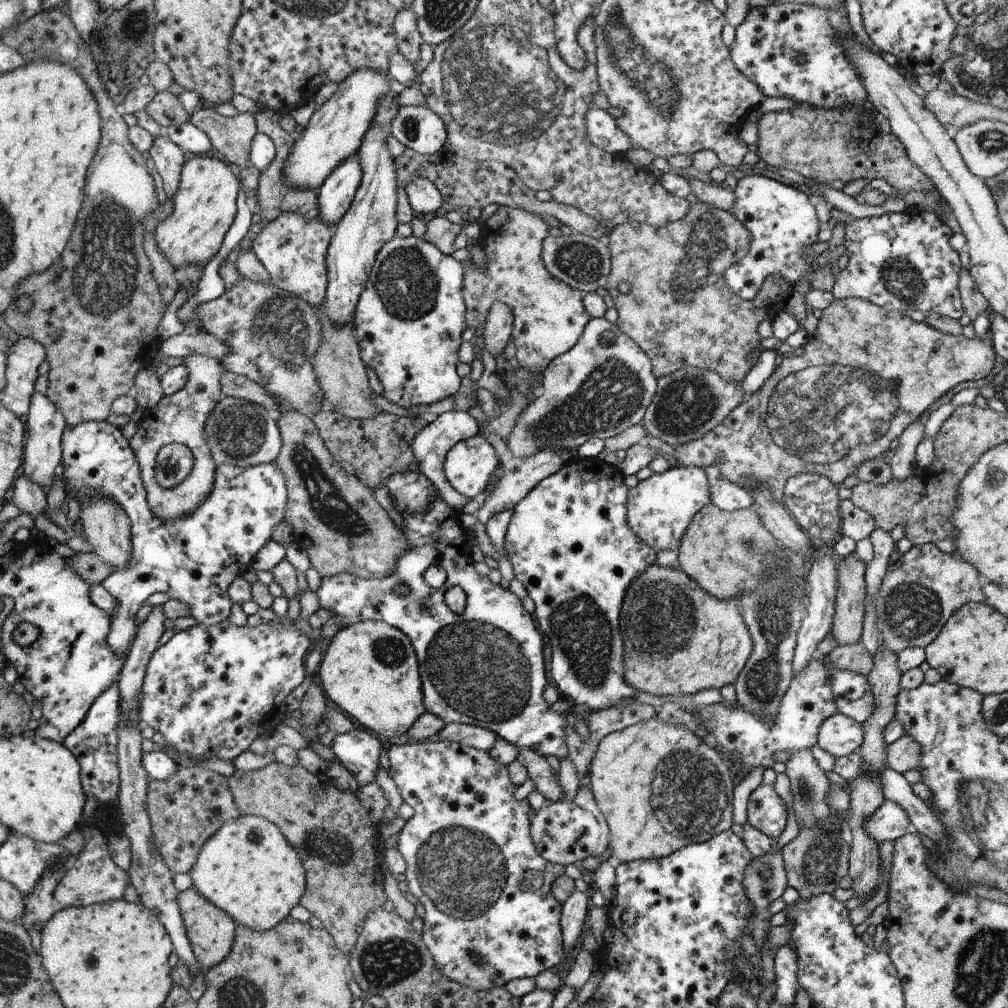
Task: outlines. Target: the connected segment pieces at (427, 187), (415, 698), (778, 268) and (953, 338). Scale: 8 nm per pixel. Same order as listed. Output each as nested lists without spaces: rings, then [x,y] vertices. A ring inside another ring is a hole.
[[[416,177],[407,184],[405,191],[413,210],[423,214],[422,216],[434,214],[442,206],[443,198],[440,191],[428,179]]]
[[[363,620],[342,627],[324,646],[315,678],[336,708],[348,714],[363,728],[387,740],[392,736],[406,734],[414,721],[426,712],[418,661],[417,654],[414,654],[414,644],[407,633],[384,621]]]
[[[754,174],[737,180],[735,195],[736,200],[730,212],[745,224],[752,235],[748,254],[725,273],[725,281],[737,295],[755,302],[767,276],[782,275],[795,288],[798,280],[805,274],[810,274],[811,282],[818,269],[838,261],[838,255],[832,250],[826,250],[817,256],[812,265],[805,261],[804,249],[818,241],[818,232],[823,227],[818,224],[815,200],[802,190],[780,183],[776,179]]]
[[[856,297],[832,301],[832,304],[822,311],[816,330],[811,335],[808,334],[807,342],[803,348],[804,352],[801,356],[793,354],[780,356],[771,376],[765,380],[756,392],[746,397],[744,402],[740,403],[718,427],[714,427],[702,438],[676,446],[674,457],[679,464],[686,467],[702,467],[703,469],[707,466],[716,465],[722,470],[722,477],[747,491],[761,485],[767,485],[767,488],[773,494],[774,500],[783,505],[783,490],[787,480],[802,473],[816,473],[825,476],[832,481],[832,484],[840,487],[845,478],[856,472],[864,461],[886,455],[892,440],[899,438],[906,428],[919,420],[927,408],[930,408],[938,398],[942,398],[946,392],[950,392],[954,386],[958,386],[962,382],[976,382],[976,380],[986,378],[991,373],[990,370],[994,366],[994,359],[997,355],[991,345],[990,332],[987,333],[984,339],[978,337],[968,339],[963,335],[949,335],[928,326],[925,322],[915,322],[909,314],[902,311],[888,312],[888,310],[876,306],[869,300]]]

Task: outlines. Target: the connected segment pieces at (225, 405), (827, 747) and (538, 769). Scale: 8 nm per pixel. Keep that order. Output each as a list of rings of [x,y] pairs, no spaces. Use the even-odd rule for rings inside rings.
[[[226,397],[216,403],[206,422],[205,436],[216,468],[220,465],[256,467],[274,463],[283,448],[283,437],[274,413],[249,400]]]
[[[834,713],[819,728],[817,745],[832,756],[851,755],[863,743],[863,726],[842,713]]]
[[[519,749],[517,759],[524,764],[532,782],[535,782],[535,790],[545,799],[555,803],[562,798],[560,782],[556,780],[546,757],[532,749]]]

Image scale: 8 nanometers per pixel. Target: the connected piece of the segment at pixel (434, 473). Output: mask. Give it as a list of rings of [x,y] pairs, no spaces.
[[[450,411],[438,415],[436,420],[424,427],[422,431],[416,436],[413,441],[413,455],[416,456],[417,464],[420,467],[420,472],[425,473],[426,476],[433,482],[436,489],[439,491],[439,496],[442,498],[450,508],[462,512],[462,508],[470,502],[470,499],[452,488],[448,482],[444,471],[442,471],[442,464],[444,462],[446,453],[458,442],[469,439],[474,435],[479,434],[479,422],[470,416],[466,411]]]

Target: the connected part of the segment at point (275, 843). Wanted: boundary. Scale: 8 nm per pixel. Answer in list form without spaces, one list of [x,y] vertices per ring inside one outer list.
[[[244,815],[240,818],[224,824],[222,828],[214,836],[212,836],[205,844],[200,856],[197,857],[197,862],[193,867],[193,870],[188,873],[192,877],[193,887],[200,893],[203,893],[212,904],[223,909],[231,917],[236,919],[238,924],[247,926],[257,931],[270,930],[280,924],[290,914],[290,910],[301,902],[305,892],[307,890],[307,877],[306,868],[303,864],[302,858],[299,856],[298,850],[287,840],[287,837],[283,835],[283,831],[275,825],[271,820],[257,817],[256,815]]]

